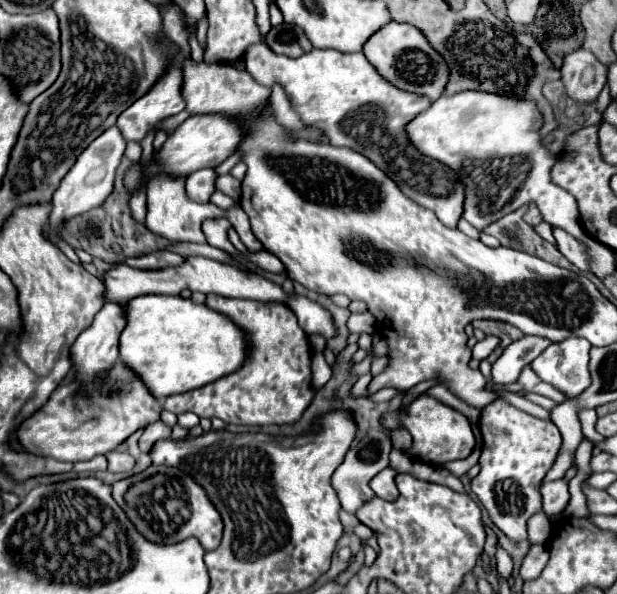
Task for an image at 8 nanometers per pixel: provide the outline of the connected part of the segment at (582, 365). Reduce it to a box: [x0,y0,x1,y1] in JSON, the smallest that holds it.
[532,339,592,397]

